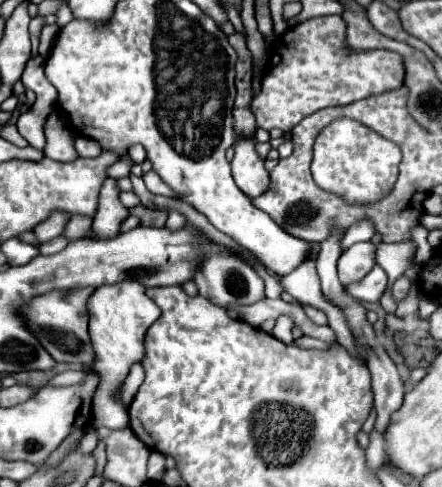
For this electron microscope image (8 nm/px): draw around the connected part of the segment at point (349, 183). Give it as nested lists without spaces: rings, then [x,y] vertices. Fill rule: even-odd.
[[[340,118],[328,124],[328,128],[324,128],[316,138],[312,176],[322,190],[340,196],[346,204],[374,204],[394,188],[398,164],[400,148],[394,142],[356,120]]]

